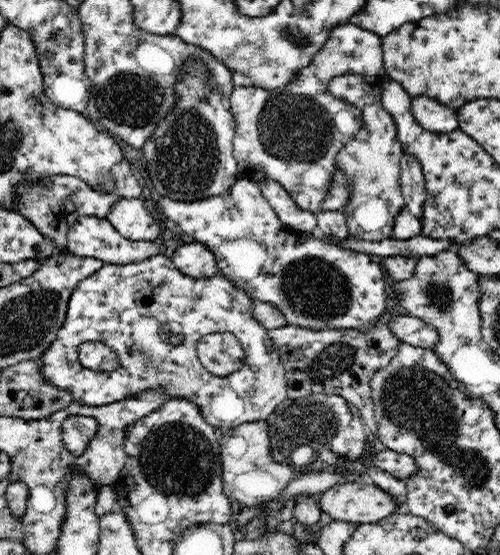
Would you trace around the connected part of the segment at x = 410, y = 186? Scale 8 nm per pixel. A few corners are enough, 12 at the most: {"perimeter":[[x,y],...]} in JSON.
{"perimeter":[[417,158],[400,160],[400,187],[406,209],[421,219],[426,180]]}

